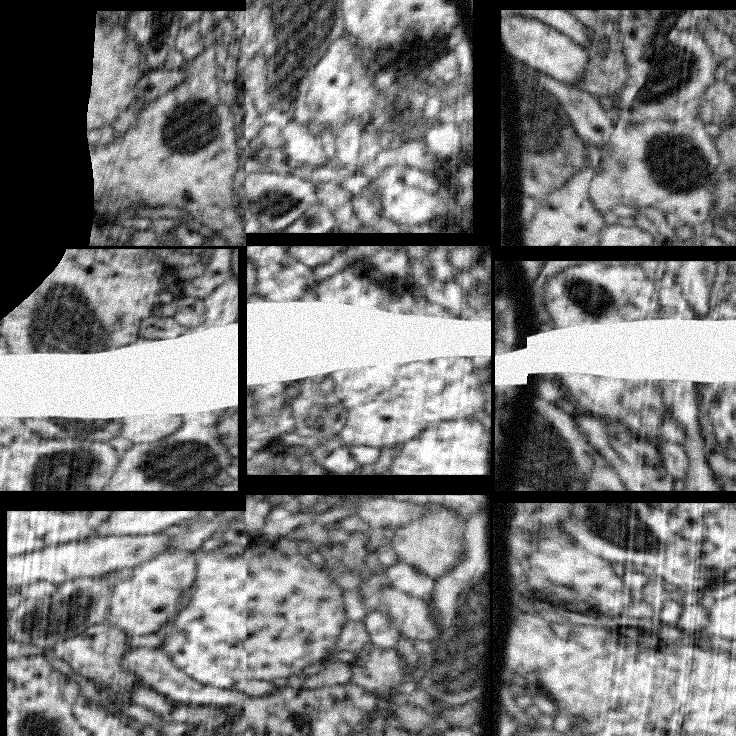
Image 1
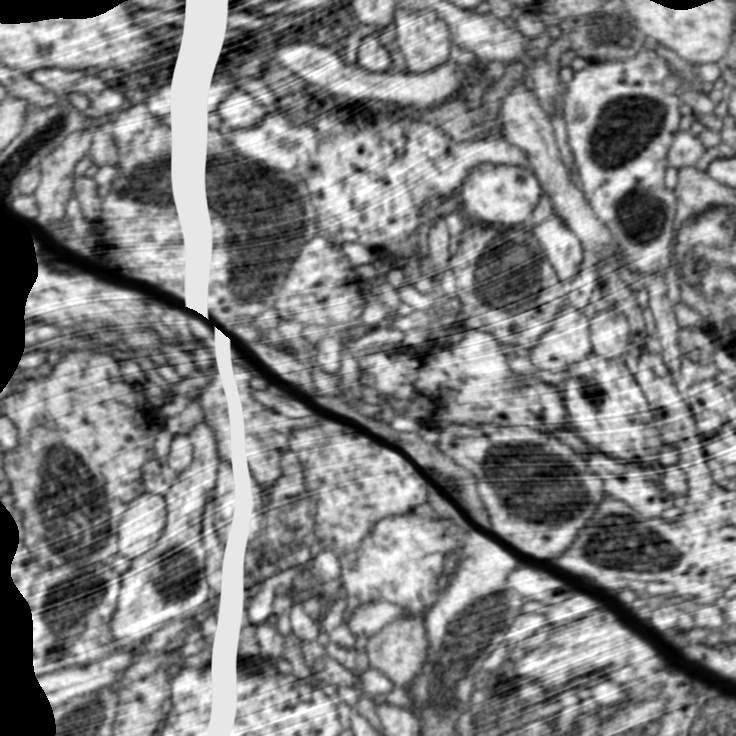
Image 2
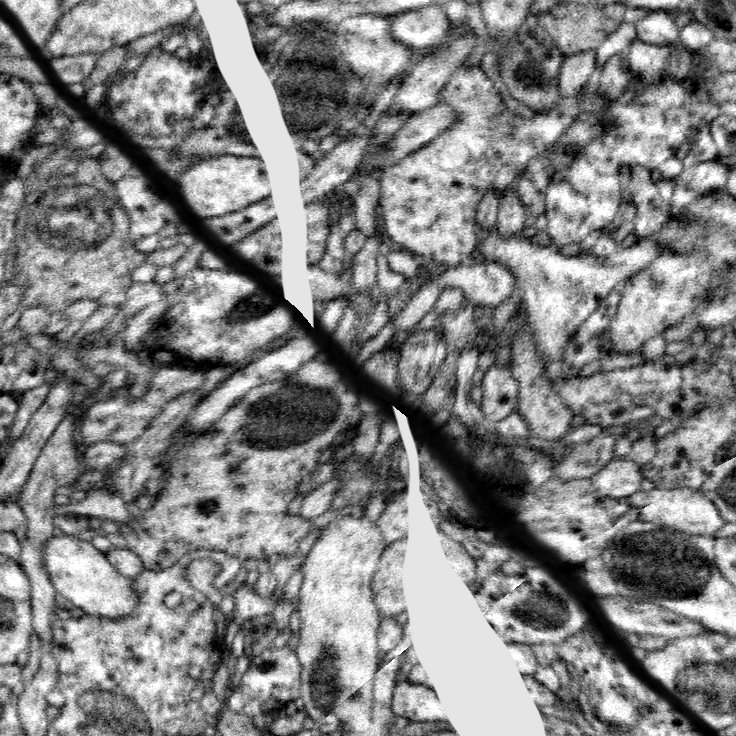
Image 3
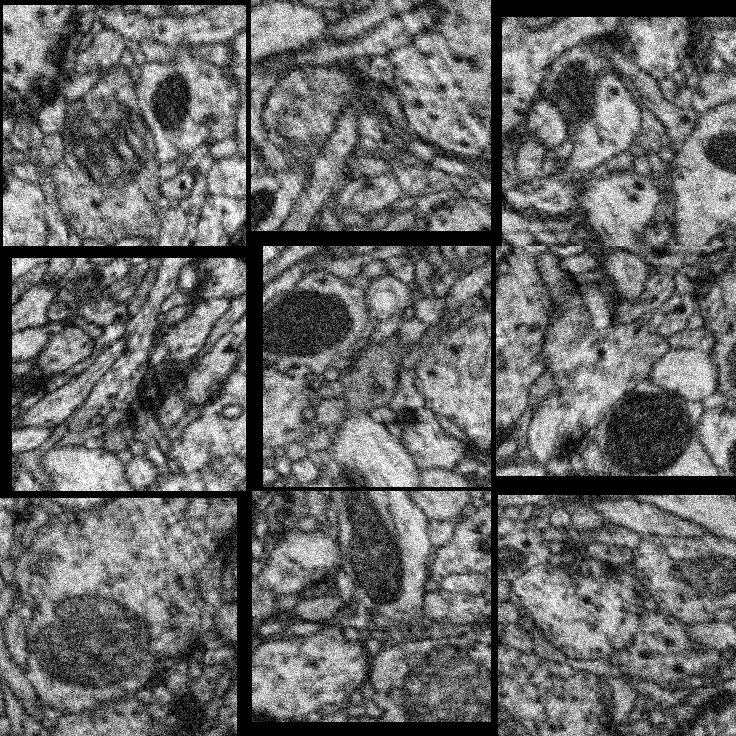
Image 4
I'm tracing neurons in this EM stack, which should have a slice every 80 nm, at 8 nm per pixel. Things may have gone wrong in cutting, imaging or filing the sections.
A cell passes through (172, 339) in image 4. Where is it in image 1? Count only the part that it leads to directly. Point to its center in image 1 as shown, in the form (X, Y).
(638, 467)

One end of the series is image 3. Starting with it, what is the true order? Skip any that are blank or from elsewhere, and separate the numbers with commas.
3, 4, 1, 2

